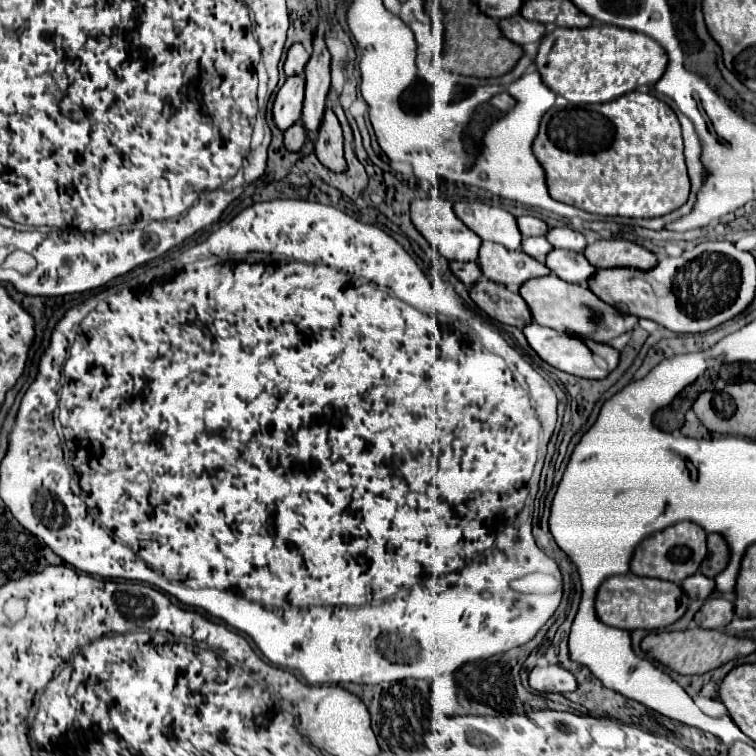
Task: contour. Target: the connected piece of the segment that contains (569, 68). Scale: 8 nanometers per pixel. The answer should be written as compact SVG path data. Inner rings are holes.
M591 25L585 29L555 27L539 41L535 57L543 83L575 105L613 101L639 85L653 85L667 67L663 47L651 37L615 25Z

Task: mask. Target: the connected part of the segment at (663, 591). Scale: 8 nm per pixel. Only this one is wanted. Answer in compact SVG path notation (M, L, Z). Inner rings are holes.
M623 573L623 575L613 575L601 583L595 595L595 613L609 627L617 627L625 631L633 631L633 629L655 631L675 623L685 613L683 599L685 595L681 587L675 583Z

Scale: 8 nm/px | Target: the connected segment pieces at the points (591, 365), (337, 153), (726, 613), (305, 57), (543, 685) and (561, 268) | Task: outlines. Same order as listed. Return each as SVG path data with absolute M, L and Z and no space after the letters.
M529 323L523 327L523 335L527 337L527 343L531 345L531 349L551 367L571 373L575 377L585 377L585 379L603 379L607 377L619 363L619 351L603 345L603 343L593 343L591 339L577 339L571 337L567 333L559 333L555 329L543 327L539 323Z
M331 109L325 111L321 129L315 139L315 155L317 159L331 171L343 173L347 171L347 163L343 157L343 133L341 125Z
M707 599L703 607L695 613L693 621L703 629L725 629L733 619L735 609L727 599Z
M295 43L289 53L287 53L287 61L285 61L285 75L303 75L305 65L309 61L309 53L305 51L305 47L301 43Z
M559 665L535 667L529 673L529 685L539 693L565 693L577 689L577 681L573 679L573 673L569 673Z
M553 249L547 255L545 265L563 281L585 285L585 287L587 287L587 279L595 273L595 267L585 259L583 253L563 251L563 249Z

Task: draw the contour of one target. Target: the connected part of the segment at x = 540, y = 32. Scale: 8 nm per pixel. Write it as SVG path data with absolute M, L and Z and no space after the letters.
M519 13L511 15L507 19L501 19L499 29L503 31L503 37L511 39L517 45L527 45L527 43L539 41L545 35L545 25L543 23L527 21Z

